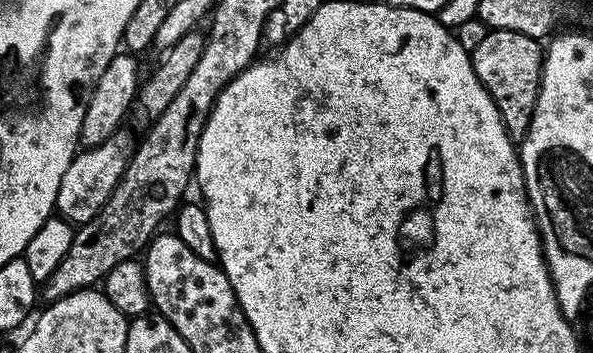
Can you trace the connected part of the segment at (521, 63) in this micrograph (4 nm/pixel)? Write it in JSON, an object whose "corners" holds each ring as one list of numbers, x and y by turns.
{"corners":[[490,29,482,34,484,36,476,42,475,48,470,49,471,65,481,82,481,86,485,86,485,90,493,98,493,102,505,122,505,130,510,134,512,140,521,142,525,138,527,127,533,118,533,110,537,106,537,94,543,73,544,45,540,41,516,31]]}

